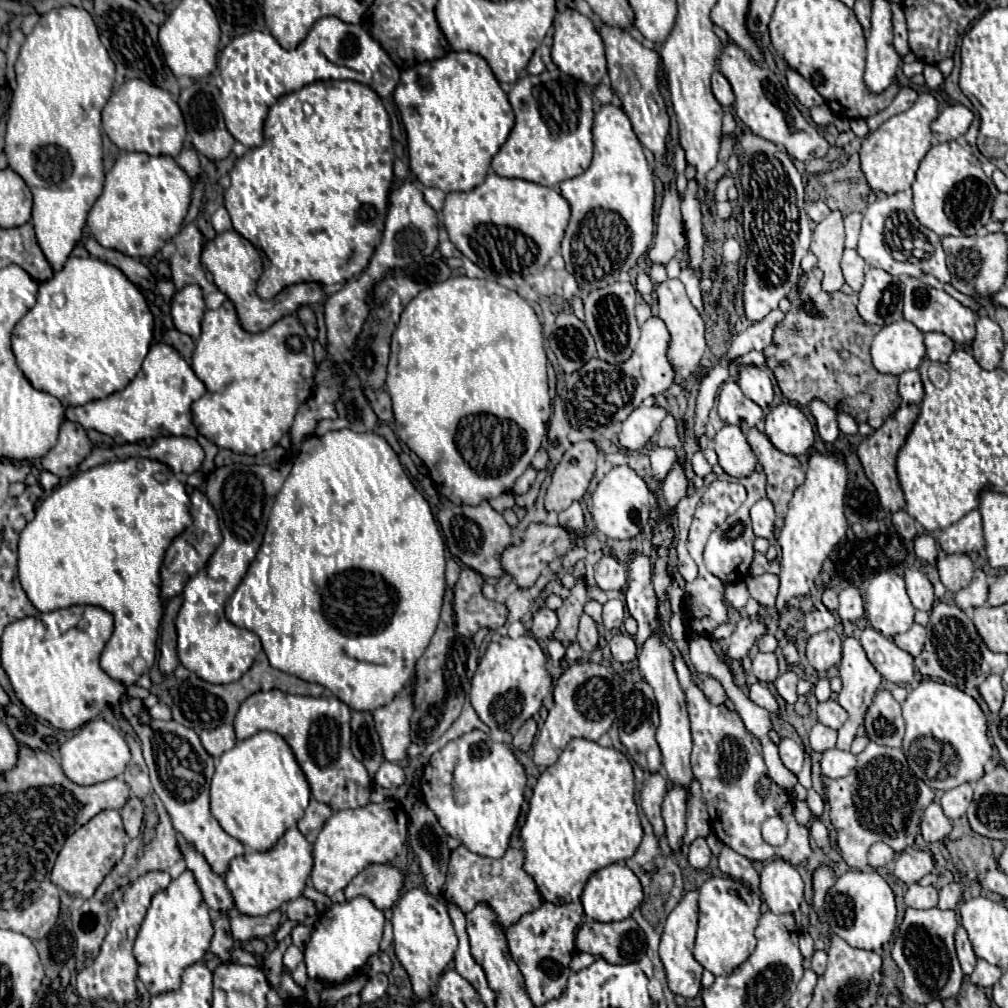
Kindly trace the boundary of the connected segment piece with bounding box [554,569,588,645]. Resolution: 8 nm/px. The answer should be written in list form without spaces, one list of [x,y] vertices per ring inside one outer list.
[[[576,569],[576,585],[572,587],[572,593],[568,599],[564,599],[562,607],[556,611],[558,613],[558,627],[554,637],[568,645],[570,641],[576,639],[576,629],[578,629],[578,619],[582,615],[582,607],[588,601],[588,585],[584,583],[584,571]]]

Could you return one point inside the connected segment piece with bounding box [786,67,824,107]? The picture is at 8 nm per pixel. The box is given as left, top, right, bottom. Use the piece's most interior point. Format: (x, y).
(799, 87)

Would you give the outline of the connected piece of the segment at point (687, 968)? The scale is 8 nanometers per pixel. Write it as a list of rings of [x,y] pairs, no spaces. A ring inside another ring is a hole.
[[[688,891],[678,905],[672,909],[672,913],[666,919],[662,937],[660,937],[660,947],[658,947],[658,955],[662,959],[662,965],[666,969],[666,979],[668,979],[668,987],[674,995],[682,995],[686,999],[694,999],[702,985],[702,965],[694,959],[692,949],[694,949],[694,935],[696,935],[696,927],[698,927],[698,891]]]

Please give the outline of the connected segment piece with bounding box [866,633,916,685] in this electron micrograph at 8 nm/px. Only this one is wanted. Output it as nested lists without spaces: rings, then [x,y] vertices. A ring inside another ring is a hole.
[[[878,633],[878,647],[870,641],[866,653],[874,653],[874,659],[870,659],[874,667],[886,681],[890,683],[912,683],[916,677],[914,657],[900,647],[896,647],[890,639],[886,639],[882,633]]]

